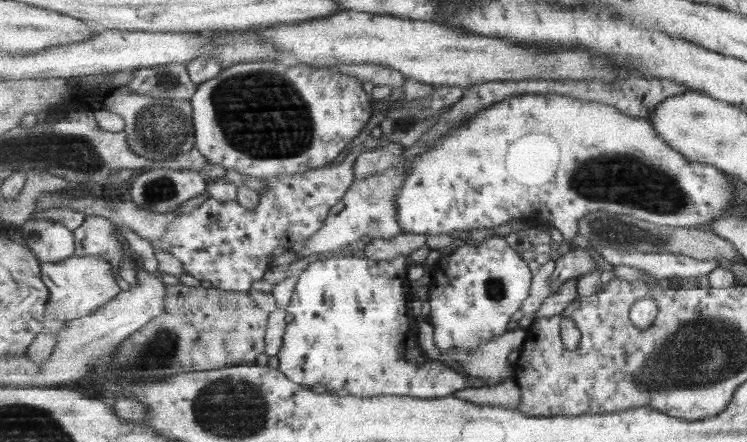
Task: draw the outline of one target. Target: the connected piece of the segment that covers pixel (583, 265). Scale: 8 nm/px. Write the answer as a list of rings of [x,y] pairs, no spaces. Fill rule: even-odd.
[[[579,248],[569,250],[556,261],[556,269],[554,270],[554,274],[550,276],[554,293],[559,293],[561,286],[567,280],[571,280],[571,278],[577,280],[580,276],[595,272],[595,268],[597,268],[597,262],[595,262],[595,258],[593,258],[591,252]]]

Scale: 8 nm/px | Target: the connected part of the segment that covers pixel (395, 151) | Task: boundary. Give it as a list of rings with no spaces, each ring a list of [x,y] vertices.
[[[399,143],[388,145],[360,154],[355,161],[356,179],[367,179],[376,173],[382,173],[400,162],[405,148]]]

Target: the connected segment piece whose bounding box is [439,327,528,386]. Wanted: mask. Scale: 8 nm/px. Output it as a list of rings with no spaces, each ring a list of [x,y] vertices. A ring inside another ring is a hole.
[[[518,327],[479,348],[441,350],[439,359],[448,363],[457,361],[469,375],[482,378],[487,385],[497,386],[515,376],[514,365],[509,363],[509,354],[521,349],[527,335],[527,329]]]

